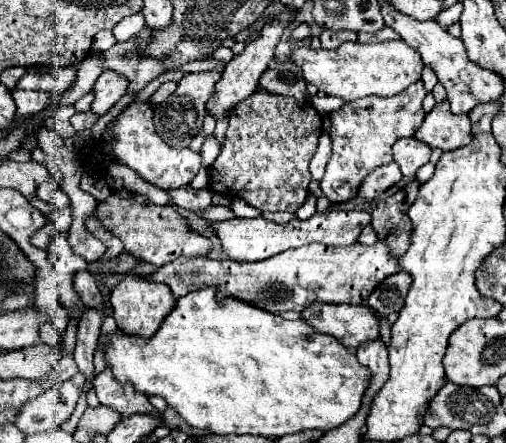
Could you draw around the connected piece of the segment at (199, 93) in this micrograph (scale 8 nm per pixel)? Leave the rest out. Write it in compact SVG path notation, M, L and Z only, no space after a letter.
M207 71L207 73L189 73L177 83L177 91L169 95L167 101L161 105L155 105L153 113L153 123L157 135L169 143L175 149L185 149L189 147L191 139L201 131L203 117L205 117L205 99L209 99L209 93L213 93L213 87L217 79L221 77L219 71Z

